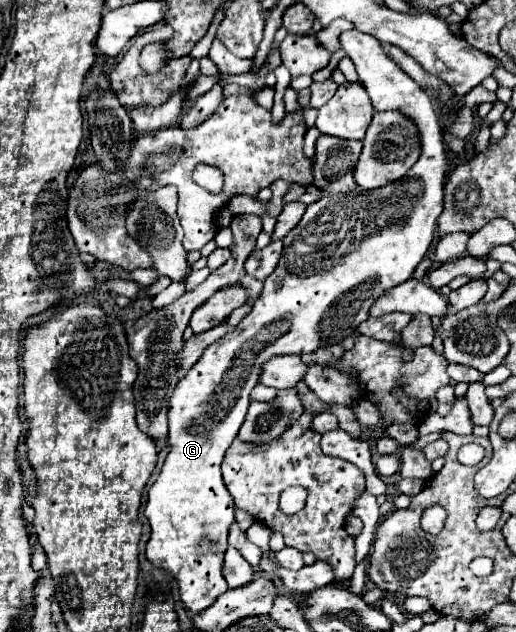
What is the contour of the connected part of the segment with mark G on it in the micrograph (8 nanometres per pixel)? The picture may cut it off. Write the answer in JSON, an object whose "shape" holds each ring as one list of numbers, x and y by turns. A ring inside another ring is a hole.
{"shape":[[356,29,344,31,342,51,346,51,346,55,354,61,360,81,368,91,374,109,400,111,418,125,418,133,422,137,422,153,416,165,410,169,410,173,406,173,406,177,386,187,364,191,356,197,324,197,308,205,302,221,284,237,284,251,280,263,274,269,274,273,266,277,264,289,254,301,252,311,238,323,238,327,228,331,220,341,212,343,196,361,196,365,178,381,168,405,170,453,164,461,158,481,148,491,148,503,144,509,144,515,148,517,152,527,152,537,146,545,146,557,148,561,152,561,152,565,160,567,176,579,180,599,184,607,192,613,208,609,228,589,222,577,222,557,226,553,228,529,234,521,234,501,222,481,220,463,224,459,226,449,236,439,238,429,246,417,250,405,250,391,260,379,262,365,270,361,270,357,314,353,320,347,342,343,348,335,352,335,358,329,358,325,368,319,368,309,380,297,380,293,412,277,416,265,424,259,424,255,430,249,437,227,436,222,442,213,444,185,446,175,450,173,450,159,448,149,442,141,442,123,438,113,434,111,432,99,384,53,380,41,372,35,360,33],[204,419,210,421,210,429,204,429]]}

